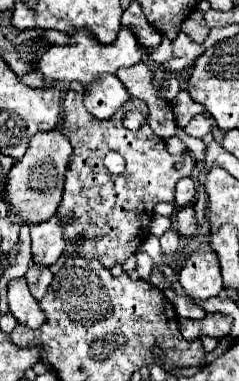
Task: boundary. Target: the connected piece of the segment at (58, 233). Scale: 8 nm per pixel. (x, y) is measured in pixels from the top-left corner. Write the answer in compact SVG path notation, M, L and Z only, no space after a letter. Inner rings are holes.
M54 214L48 222L32 224L30 236L32 236L32 256L36 258L36 264L40 266L54 264L64 250L62 218Z

